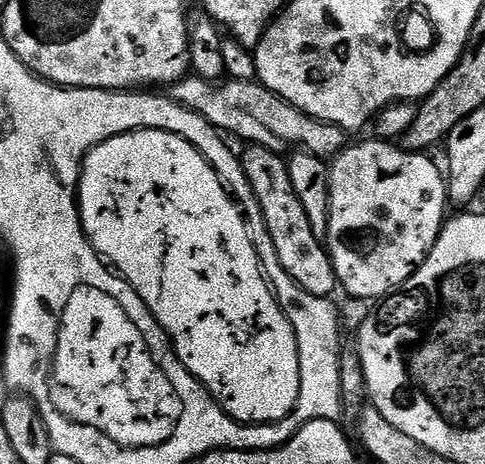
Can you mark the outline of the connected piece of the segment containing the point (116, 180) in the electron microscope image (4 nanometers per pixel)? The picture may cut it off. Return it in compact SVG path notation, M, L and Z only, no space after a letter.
M137 128L134 132L125 132L100 142L82 161L82 176L78 180L78 213L82 216L82 233L90 239L90 245L117 275L130 283L136 294L140 294L144 306L148 306L158 325L170 337L170 343L174 345L174 352L182 365L207 388L214 401L233 420L239 420L242 424L276 424L285 416L289 416L298 401L302 381L298 339L288 318L282 313L281 306L278 305L278 299L266 279L266 273L262 271L262 264L250 241L246 217L241 207L230 195L216 170L212 170L207 160L190 145L190 141L164 130Z

